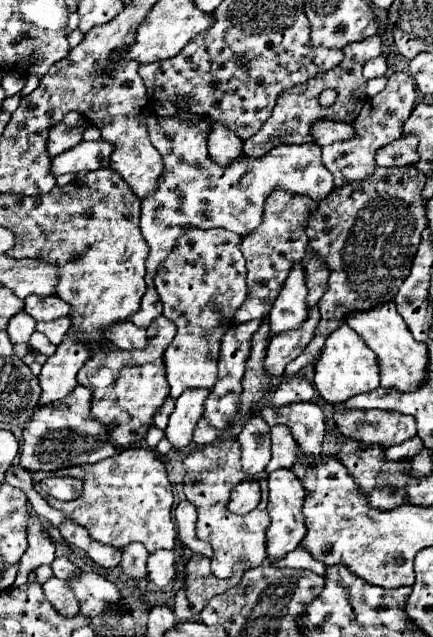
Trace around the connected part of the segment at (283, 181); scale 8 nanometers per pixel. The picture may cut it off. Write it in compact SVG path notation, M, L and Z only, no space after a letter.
M169 102L153 106L151 116L147 118L151 144L161 154L165 170L159 178L159 190L141 202L139 228L145 242L149 244L145 276L147 292L141 298L139 312L131 318L141 328L149 326L163 312L153 278L159 264L169 256L175 242L185 234L187 228L225 228L247 236L259 228L263 216L263 200L273 192L273 188L309 196L313 202L321 202L335 188L333 176L321 162L321 148L317 144L281 144L261 158L241 156L235 164L221 168L207 156L209 126L211 118L201 118L197 114L189 114L187 110L177 110Z

